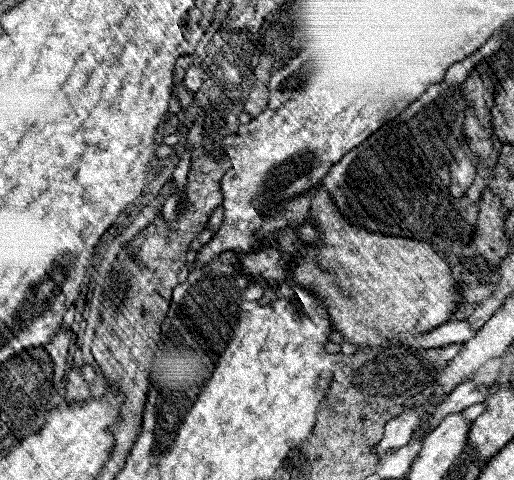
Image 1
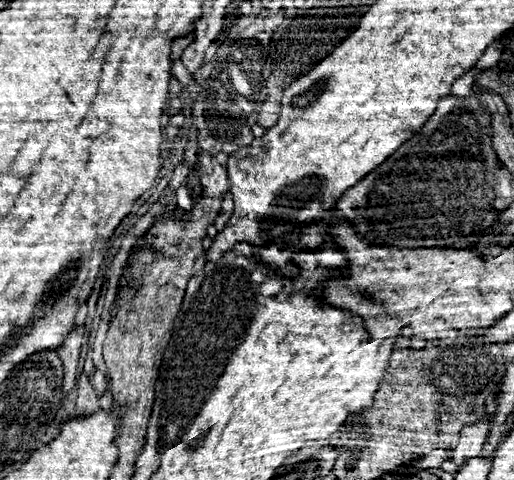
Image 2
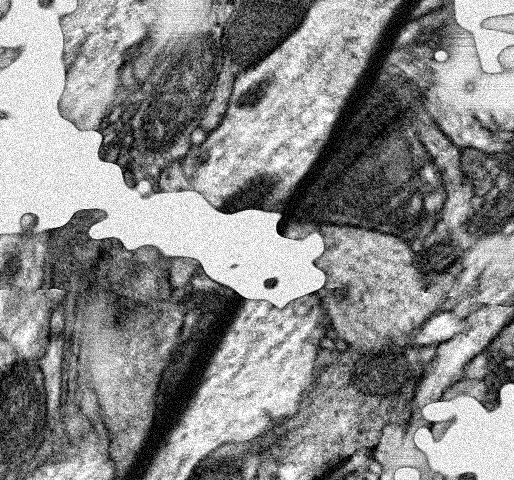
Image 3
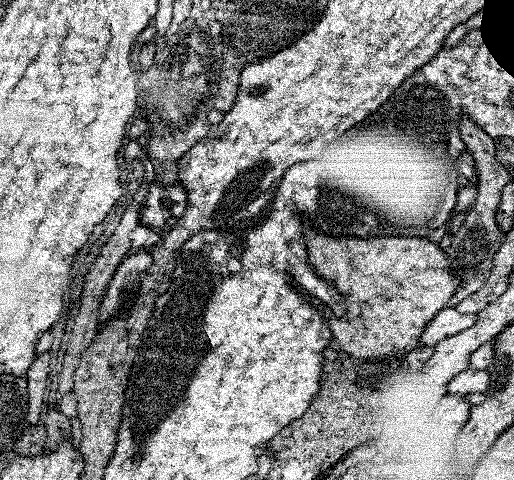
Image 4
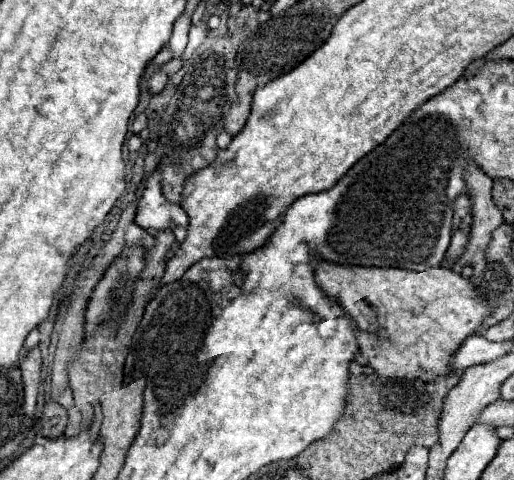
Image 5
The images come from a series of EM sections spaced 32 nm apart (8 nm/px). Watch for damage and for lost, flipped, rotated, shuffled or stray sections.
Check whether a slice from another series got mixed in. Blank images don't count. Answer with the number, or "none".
none

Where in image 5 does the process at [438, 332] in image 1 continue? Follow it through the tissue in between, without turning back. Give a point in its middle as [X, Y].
[477, 351]

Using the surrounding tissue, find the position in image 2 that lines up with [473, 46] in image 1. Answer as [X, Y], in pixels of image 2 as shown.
[470, 60]

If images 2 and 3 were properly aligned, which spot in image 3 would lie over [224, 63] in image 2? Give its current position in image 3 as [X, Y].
[178, 63]

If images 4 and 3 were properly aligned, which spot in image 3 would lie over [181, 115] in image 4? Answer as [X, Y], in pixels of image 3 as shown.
[166, 131]

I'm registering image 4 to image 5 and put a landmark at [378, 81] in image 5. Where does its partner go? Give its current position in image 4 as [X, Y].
[368, 57]

